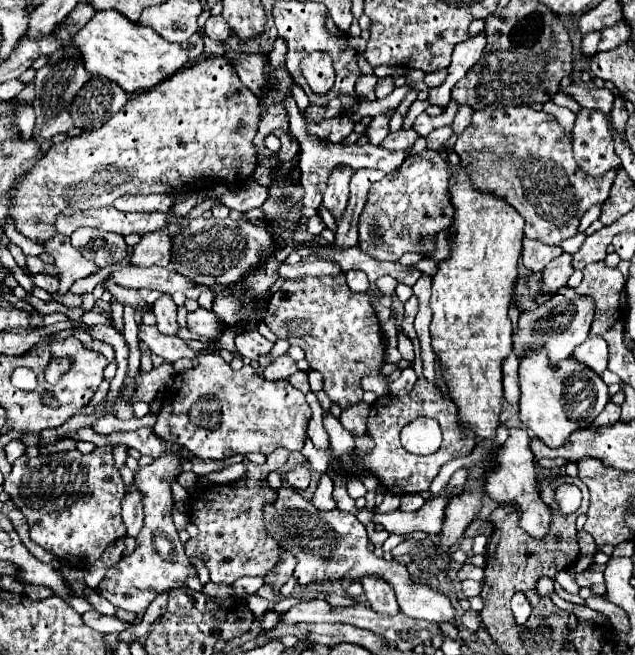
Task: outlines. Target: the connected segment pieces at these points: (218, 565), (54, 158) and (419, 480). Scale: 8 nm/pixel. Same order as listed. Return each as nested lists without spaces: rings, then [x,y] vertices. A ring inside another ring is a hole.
[[[279,447],[277,451],[267,455],[265,465],[249,465],[249,479],[241,485],[211,485],[207,489],[201,487],[197,495],[189,497],[189,507],[193,515],[193,523],[199,527],[199,535],[185,543],[185,553],[189,557],[205,559],[205,565],[211,573],[213,583],[231,585],[243,575],[263,577],[269,569],[279,561],[281,549],[277,549],[275,541],[265,533],[265,523],[261,515],[261,507],[273,501],[275,491],[265,483],[269,471],[277,471],[289,451]]]
[[[225,55],[185,67],[151,91],[127,101],[127,105],[103,127],[53,145],[25,175],[25,179],[17,181],[17,187],[11,193],[9,215],[21,235],[41,243],[55,235],[55,215],[69,205],[91,209],[113,205],[117,197],[127,193],[193,195],[217,183],[245,183],[253,177],[257,167],[257,149],[253,139],[261,123],[261,111],[257,95],[239,81],[233,63]]]
[[[419,379],[413,391],[403,397],[397,397],[397,395],[379,397],[371,405],[371,411],[367,417],[367,437],[371,437],[375,443],[375,447],[369,453],[345,453],[337,457],[335,465],[345,473],[345,477],[373,475],[379,481],[379,485],[387,489],[387,493],[393,493],[397,497],[427,491],[431,487],[431,481],[439,473],[441,465],[449,463],[455,457],[469,455],[477,443],[475,435],[469,433],[469,429],[459,423],[457,405],[449,397],[443,397],[443,393],[427,379]],[[417,417],[433,417],[439,421],[443,429],[443,443],[433,455],[413,455],[405,451],[401,445],[401,439],[399,439],[401,429]]]

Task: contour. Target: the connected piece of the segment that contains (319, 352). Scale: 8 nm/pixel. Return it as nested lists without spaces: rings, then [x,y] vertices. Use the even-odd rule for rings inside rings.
[[[327,275],[327,277],[301,277],[293,281],[285,281],[277,293],[271,295],[267,311],[265,311],[267,327],[281,339],[287,337],[289,345],[299,345],[305,351],[305,359],[311,369],[323,375],[323,391],[331,401],[337,401],[343,409],[361,401],[363,387],[361,379],[365,375],[381,375],[381,367],[385,363],[385,341],[381,335],[381,325],[375,315],[375,309],[369,301],[367,293],[355,293],[347,287],[345,275]]]

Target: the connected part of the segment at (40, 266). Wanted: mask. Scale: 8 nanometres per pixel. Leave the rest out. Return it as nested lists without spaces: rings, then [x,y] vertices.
[[[27,257],[27,269],[29,269],[29,273],[31,273],[31,275],[41,273],[41,271],[57,275],[57,269],[55,269],[51,263],[43,263],[39,257]]]

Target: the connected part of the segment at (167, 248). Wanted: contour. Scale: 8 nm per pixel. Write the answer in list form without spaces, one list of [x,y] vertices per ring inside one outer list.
[[[171,223],[159,231],[153,233],[145,233],[141,243],[133,247],[133,257],[131,257],[131,265],[141,265],[141,267],[149,267],[149,265],[169,265],[171,261],[171,247],[173,247],[173,239],[177,237],[177,233],[181,233],[183,225],[181,223]]]

